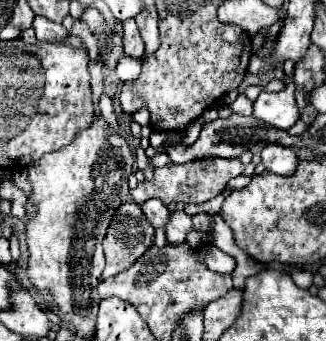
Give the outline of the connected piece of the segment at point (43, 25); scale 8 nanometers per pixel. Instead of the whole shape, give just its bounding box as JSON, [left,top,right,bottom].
[32,16,70,42]

